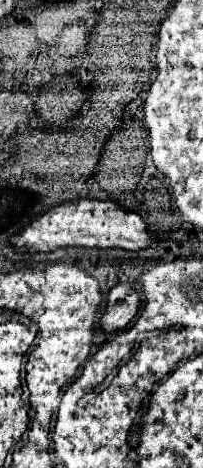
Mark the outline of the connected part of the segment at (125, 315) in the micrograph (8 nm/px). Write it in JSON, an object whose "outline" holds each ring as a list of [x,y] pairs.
{"outline":[[[129,283],[115,285],[107,295],[107,309],[101,315],[101,329],[105,333],[121,331],[139,311],[139,295],[131,289]]]}

